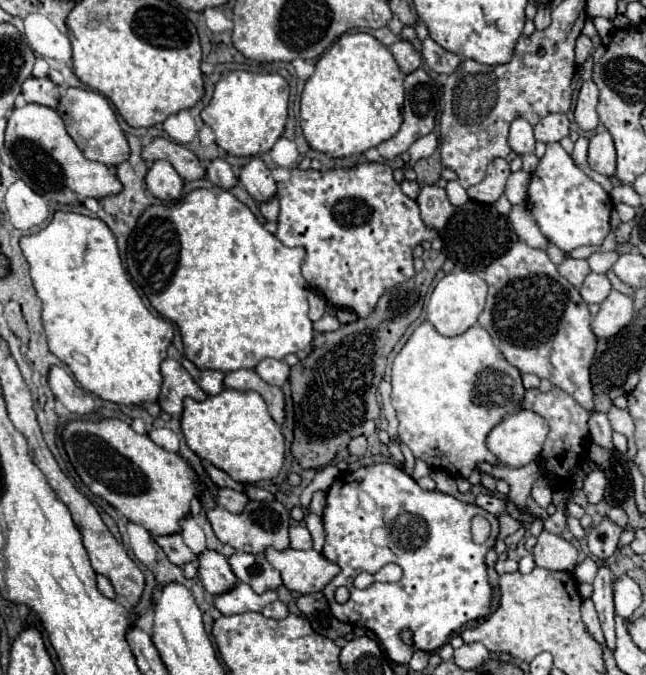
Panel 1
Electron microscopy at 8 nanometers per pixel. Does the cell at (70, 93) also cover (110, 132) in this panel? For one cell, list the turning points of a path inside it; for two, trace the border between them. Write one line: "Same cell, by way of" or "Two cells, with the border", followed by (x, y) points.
Same cell, by way of (101, 109)

